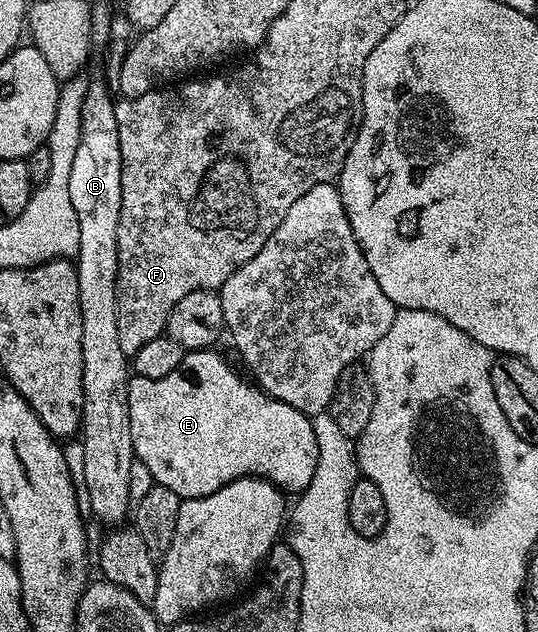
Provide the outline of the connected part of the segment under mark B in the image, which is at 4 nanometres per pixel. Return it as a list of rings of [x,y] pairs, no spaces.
[[[99,83],[90,88],[85,97],[85,105],[81,105],[81,141],[77,145],[77,157],[73,157],[73,165],[69,172],[69,202],[73,205],[73,213],[77,213],[77,230],[81,241],[79,242],[79,252],[74,257],[75,272],[77,273],[77,289],[79,290],[79,304],[81,305],[81,357],[83,358],[83,422],[81,424],[81,436],[83,435],[83,483],[81,479],[81,487],[87,490],[87,499],[85,495],[85,503],[91,506],[91,511],[100,519],[103,523],[111,523],[107,525],[119,525],[124,522],[123,519],[128,518],[129,512],[132,510],[133,504],[129,497],[129,469],[136,463],[135,450],[133,449],[133,433],[131,432],[131,422],[129,421],[129,393],[127,392],[127,380],[129,378],[129,356],[125,353],[121,353],[121,344],[117,338],[117,273],[119,272],[119,262],[117,261],[117,225],[119,224],[119,218],[121,217],[121,143],[119,141],[119,134],[117,133],[117,119],[115,117],[115,105],[116,100],[111,99],[111,95],[107,92],[107,87],[103,83]]]

